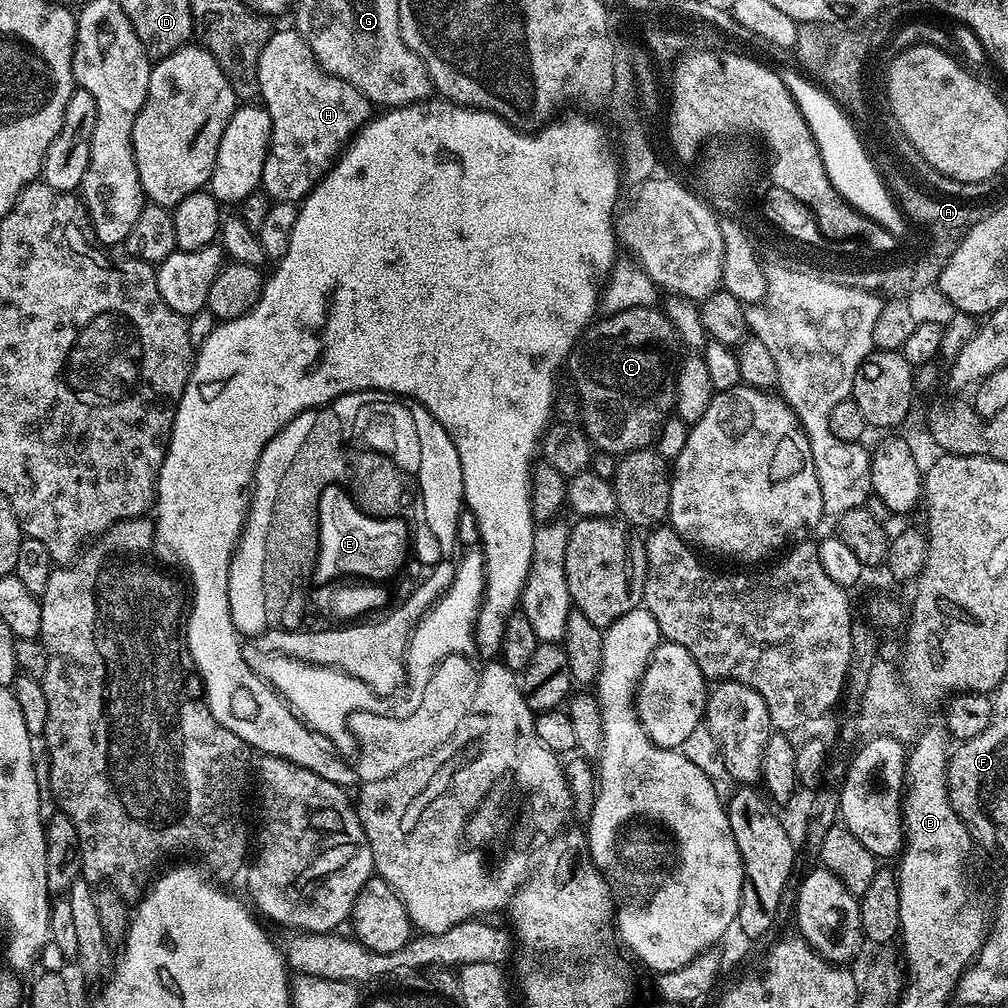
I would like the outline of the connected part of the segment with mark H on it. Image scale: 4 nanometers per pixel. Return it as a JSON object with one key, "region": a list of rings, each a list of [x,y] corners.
{"region":[[[295,30],[273,31],[258,58],[259,99],[267,108],[272,123],[272,140],[260,179],[263,191],[273,202],[296,204],[312,191],[312,187],[327,174],[334,161],[344,151],[352,137],[368,123],[374,108],[370,101],[350,82],[331,76],[320,69],[310,46]]]}

